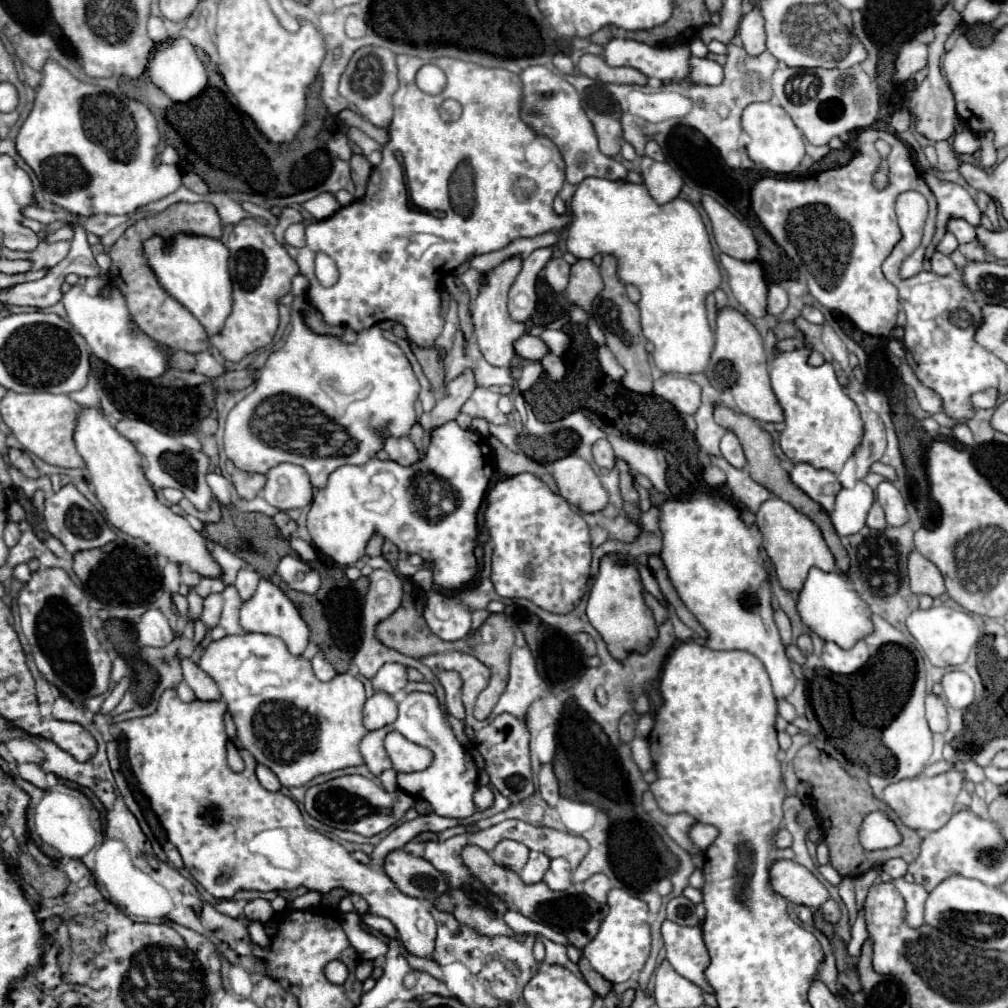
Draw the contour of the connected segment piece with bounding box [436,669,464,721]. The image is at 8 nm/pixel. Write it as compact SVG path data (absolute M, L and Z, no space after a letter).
M436 671L436 679L444 687L446 693L446 707L450 715L464 721L464 705L462 705L462 679L456 671Z

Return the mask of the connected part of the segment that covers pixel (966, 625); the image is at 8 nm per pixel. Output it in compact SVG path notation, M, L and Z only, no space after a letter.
M934 605L930 609L912 611L906 619L906 627L912 633L912 637L922 645L930 663L936 667L954 667L964 663L980 637L980 627L976 619L970 613L952 609L948 605Z

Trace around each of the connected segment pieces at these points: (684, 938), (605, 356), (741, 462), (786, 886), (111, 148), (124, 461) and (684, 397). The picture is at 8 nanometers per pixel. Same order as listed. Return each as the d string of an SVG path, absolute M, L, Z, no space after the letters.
M666 919L662 923L662 939L666 947L666 959L672 963L672 967L706 993L714 993L704 977L704 969L708 967L710 957L702 941L700 925L680 927Z
M598 345L598 347L596 347L596 361L600 363L602 371L604 371L610 379L618 381L618 379L624 375L624 369L616 363L616 359L614 359L614 355L612 355L612 351L610 351L608 345Z
M726 431L726 435L722 437L720 441L720 451L724 455L724 459L736 467L736 469L742 469L746 465L746 459L744 459L744 451L742 451L742 445L738 441L738 437L732 433L732 431Z
M776 861L770 869L772 887L790 903L818 909L828 901L828 889L800 863Z
M48 61L44 65L44 71L42 71L42 83L40 87L36 89L36 101L34 101L34 107L28 115L28 119L22 123L20 131L18 131L18 137L16 137L16 151L18 155L28 163L28 167L36 173L36 177L40 179L42 187L48 191L50 195L50 201L62 209L66 209L68 213L72 213L76 219L86 219L90 215L128 215L128 213L134 213L136 209L140 207L146 207L148 203L154 203L154 201L160 201L162 197L174 193L180 185L182 185L182 173L176 165L156 165L156 149L158 149L158 143L160 143L160 133L158 133L158 127L156 127L156 119L154 115L150 113L150 109L134 99L128 99L126 95L122 93L112 93L112 91L104 91L102 87L96 87L96 85L90 85L90 83L84 83L84 81L78 81L68 69L64 69L60 63L56 61Z
M82 407L76 417L74 443L86 461L86 479L98 501L104 505L108 521L114 527L146 541L148 557L164 555L168 561L186 563L202 577L222 577L222 569L206 549L202 535L194 531L184 517L172 513L170 507L156 499L152 485L144 477L144 459L140 459L136 447L132 447L132 443L128 443L128 439L112 427L102 409Z
M662 375L654 381L654 393L668 399L678 411L694 415L700 407L700 385L688 377Z

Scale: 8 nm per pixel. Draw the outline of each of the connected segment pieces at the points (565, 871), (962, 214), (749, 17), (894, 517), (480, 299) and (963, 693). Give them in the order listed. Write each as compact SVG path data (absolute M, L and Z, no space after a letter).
M552 859L550 869L544 875L544 883L554 889L554 891L564 891L570 887L570 877L572 877L572 869L570 863L566 859Z
M924 173L922 179L926 181L926 185L930 187L930 191L934 193L934 197L938 201L936 233L934 233L932 243L926 249L926 259L930 259L936 251L936 245L944 237L946 223L950 219L964 219L970 225L978 225L980 217L982 217L982 211L978 209L976 201L970 197L970 193L964 187L960 187L956 183L950 183L950 181L942 181L942 179L938 179L934 175L928 175L928 173Z
M754 5L740 23L740 39L744 49L750 55L760 55L766 49L766 31L764 31L764 17L760 15L760 7Z
M882 481L878 485L878 489L876 489L876 501L882 505L888 525L900 527L900 525L904 525L908 521L906 503L904 503L900 491L894 487L894 483Z
M514 255L504 259L500 265L496 265L494 269L484 273L484 281L480 285L478 297L472 303L472 321L474 321L474 341L480 347L484 359L494 365L494 367L506 367L510 363L510 359L514 357L514 341L518 337L524 335L524 323L516 323L512 321L512 317L508 315L506 309L506 301L508 301L508 291L516 279L516 275L520 273L522 267L522 257Z
M948 671L942 677L944 697L950 707L966 709L974 701L974 681L964 671Z

